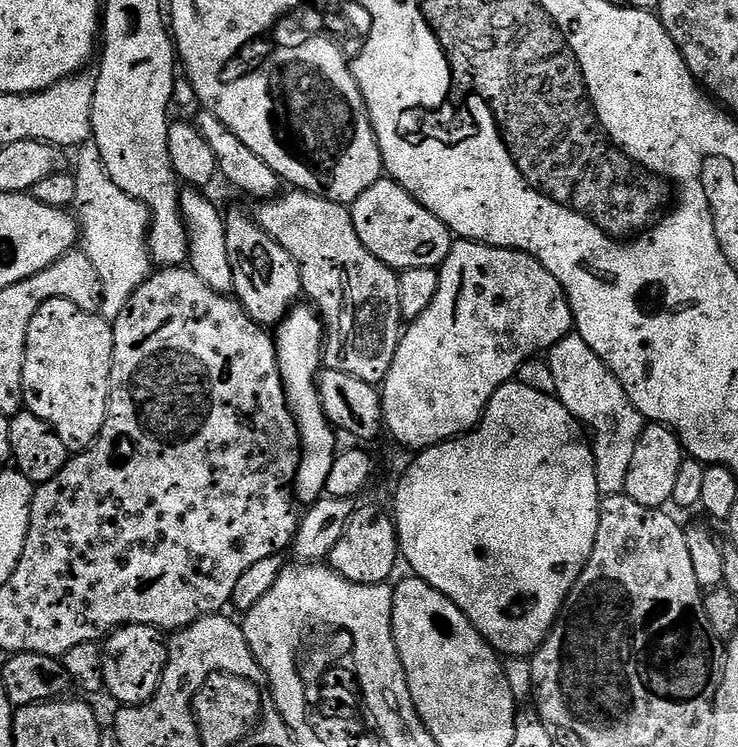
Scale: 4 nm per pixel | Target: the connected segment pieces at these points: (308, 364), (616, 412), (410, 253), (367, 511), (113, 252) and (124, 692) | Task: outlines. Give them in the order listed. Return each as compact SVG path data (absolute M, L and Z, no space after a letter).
M293 307L292 311L280 321L274 332L276 357L280 367L280 377L284 383L284 393L288 408L300 431L300 465L296 475L294 495L301 505L311 506L328 491L330 466L334 466L338 455L336 448L337 429L326 418L320 401L318 377L324 359L326 329L315 307Z
M570 334L559 340L554 347L548 349L546 359L554 374L556 399L561 400L566 410L570 410L570 414L575 416L581 425L589 429L592 427L596 431L593 436L591 433L590 443L596 456L596 477L601 497L621 495L626 486L626 474L630 470L630 458L634 458L634 446L638 446L638 438L646 426L644 416L632 405L626 390L606 366L606 362L602 362L602 358L598 358L598 354L594 354L594 350L590 350L590 346L586 346L586 342L582 342L580 336Z
M382 178L374 182L370 190L364 190L350 205L350 211L354 230L358 230L358 238L362 238L362 246L386 266L397 270L439 269L450 254L454 243L452 231L391 178Z
M368 504L357 507L350 522L346 526L342 538L338 538L338 546L328 556L327 563L342 578L359 584L386 584L393 578L396 560L401 559L400 538L396 534L396 521L391 511L383 512L380 508Z
M94 142L80 145L75 149L76 168L74 175L78 182L78 194L74 205L74 215L78 221L78 236L82 241L82 251L94 262L94 270L98 270L98 278L104 287L104 306L102 315L105 320L115 321L116 315L124 309L125 302L148 281L149 276L154 271L152 256L148 253L148 230L150 227L150 217L148 208L142 202L130 198L126 190L118 190L114 186L114 178L106 170L102 162L102 150Z
M128 624L108 633L103 641L104 692L117 700L117 705L133 708L150 702L162 682L168 661L169 637L161 629L145 624Z

